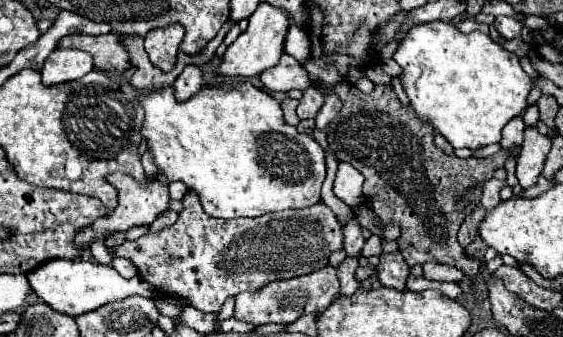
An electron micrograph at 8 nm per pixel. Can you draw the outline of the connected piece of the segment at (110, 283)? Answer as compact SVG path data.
M54 259L54 261L40 265L40 269L30 271L26 277L30 281L32 291L36 295L40 295L46 305L50 305L52 309L56 309L60 313L72 315L72 317L94 311L102 305L108 305L110 301L122 301L130 295L142 295L142 297L154 297L156 295L152 291L152 287L146 285L146 281L142 281L142 277L126 279L114 267L90 263L90 261Z

